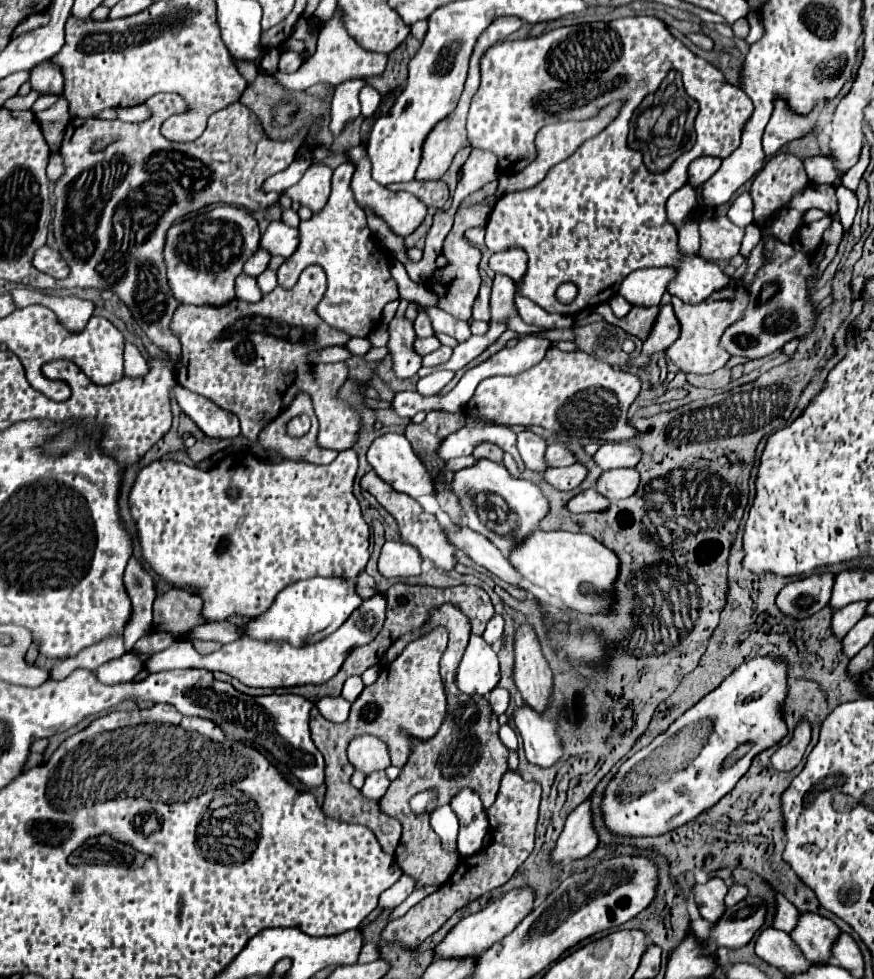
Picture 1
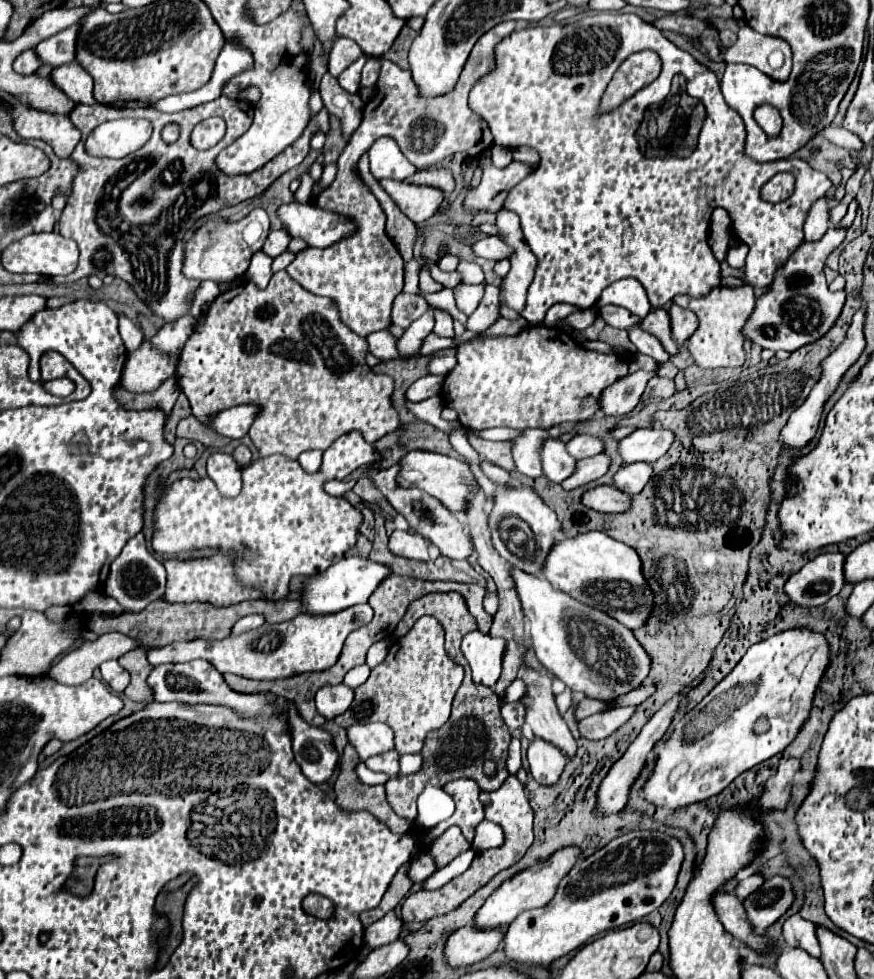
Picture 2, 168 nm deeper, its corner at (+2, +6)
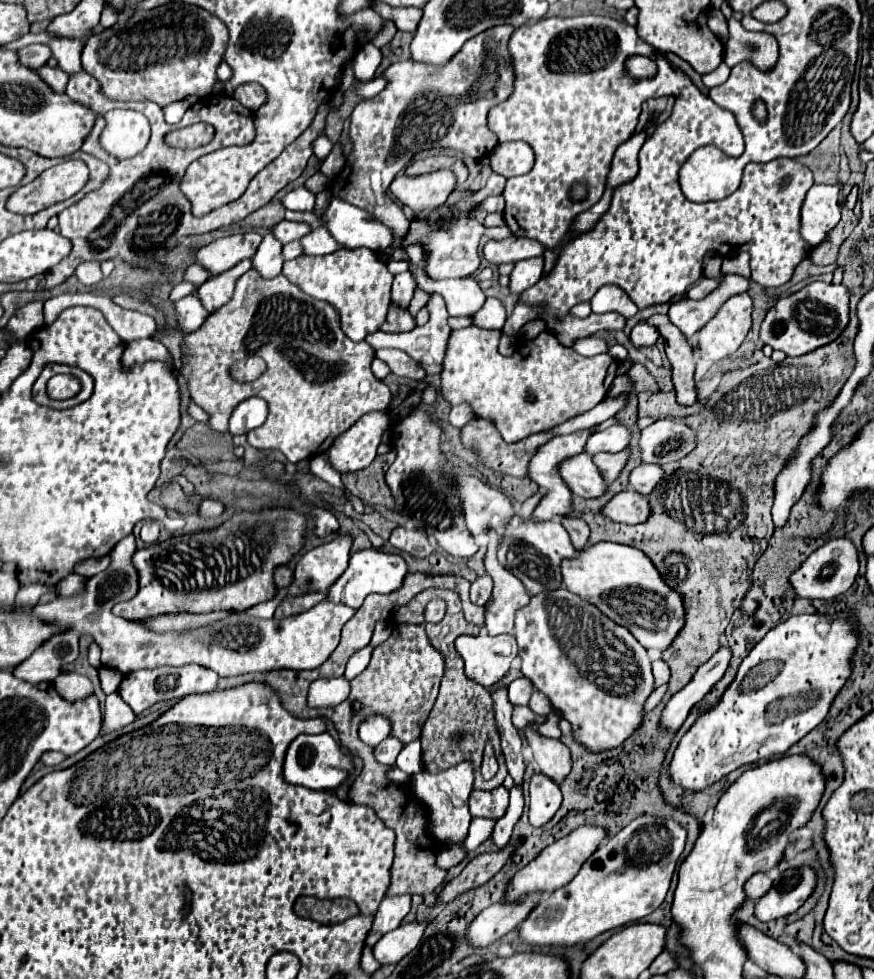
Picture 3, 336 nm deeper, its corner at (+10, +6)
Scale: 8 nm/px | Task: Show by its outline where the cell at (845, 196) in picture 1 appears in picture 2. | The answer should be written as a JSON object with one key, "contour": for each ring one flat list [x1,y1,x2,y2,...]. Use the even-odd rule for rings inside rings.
{"contour":[[830,228,820,240,816,240,816,244,804,242,800,244,800,248,796,248,796,252,786,260,786,264,782,264,776,270,772,284,766,286,764,294,756,300,754,312,748,318,748,324,744,324,746,340,774,352,794,352,800,346,818,340,832,328,834,320,838,318,844,306,846,294,844,290,828,290,828,282,824,278,824,264,832,250,836,250,842,244,846,232,846,228]]}

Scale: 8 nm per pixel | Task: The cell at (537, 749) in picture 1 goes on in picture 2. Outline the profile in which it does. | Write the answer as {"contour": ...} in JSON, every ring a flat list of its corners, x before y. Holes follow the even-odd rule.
{"contour":[[534,736,528,748,528,762,536,782,554,784,562,774,568,758,554,744,548,744,546,740,540,740,538,736]]}

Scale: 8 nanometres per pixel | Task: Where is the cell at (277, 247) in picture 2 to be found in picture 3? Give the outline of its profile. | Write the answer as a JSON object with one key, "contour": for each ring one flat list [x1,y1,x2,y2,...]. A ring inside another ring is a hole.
{"contour":[[282,220,280,224,274,226,274,236,276,236,282,244,292,242,292,240,300,240,300,238,306,236,308,232,312,232,312,228,308,228,308,224,300,224,300,222]]}

